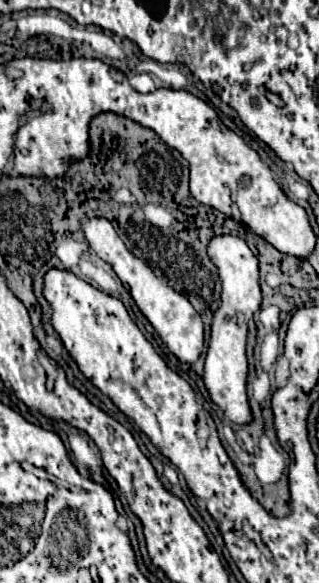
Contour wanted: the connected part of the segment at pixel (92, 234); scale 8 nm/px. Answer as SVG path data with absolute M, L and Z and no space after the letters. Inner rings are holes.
M86 218L86 220L82 220L82 232L86 236L88 246L104 262L108 262L114 268L116 276L120 278L120 282L124 284L124 288L134 298L134 302L140 308L140 312L154 326L154 330L158 332L160 340L166 344L166 348L180 362L188 362L188 364L196 362L198 356L204 350L204 324L202 324L200 314L192 308L192 304L182 294L174 292L168 284L164 284L162 280L158 280L154 276L154 272L140 258L136 258L134 254L130 254L128 248L124 246L124 242L118 238L114 226L106 218Z

